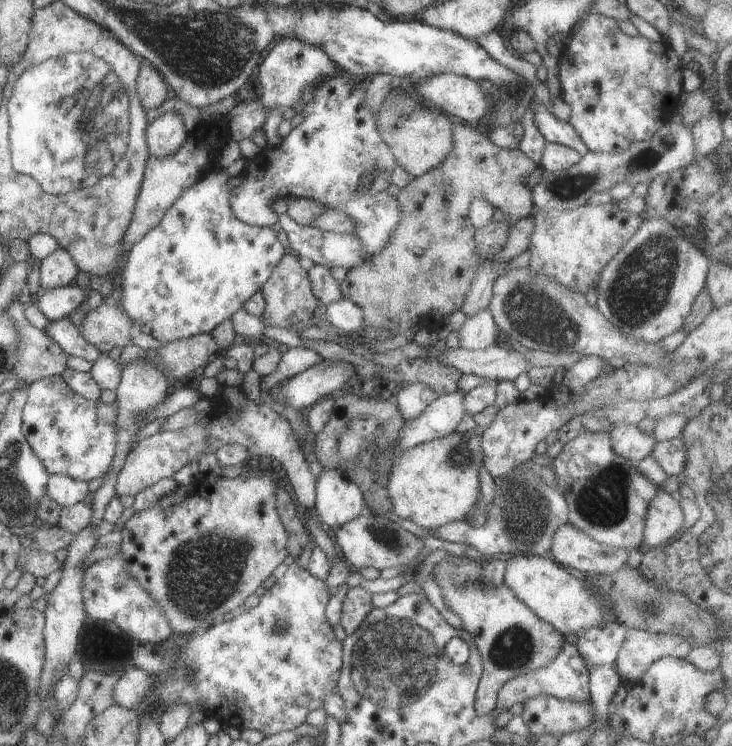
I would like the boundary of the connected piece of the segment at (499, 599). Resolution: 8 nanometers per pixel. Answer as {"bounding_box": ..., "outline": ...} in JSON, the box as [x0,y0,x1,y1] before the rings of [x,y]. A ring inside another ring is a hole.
{"bounding_box":[430,556,563,716],"outline":[[[454,556],[437,562],[430,578],[437,584],[445,608],[459,617],[461,628],[475,638],[482,658],[482,675],[474,694],[475,712],[483,716],[493,710],[499,687],[514,676],[539,670],[553,662],[563,646],[563,637],[547,622],[537,618],[502,582],[501,586],[483,586],[479,580],[480,560]]]}

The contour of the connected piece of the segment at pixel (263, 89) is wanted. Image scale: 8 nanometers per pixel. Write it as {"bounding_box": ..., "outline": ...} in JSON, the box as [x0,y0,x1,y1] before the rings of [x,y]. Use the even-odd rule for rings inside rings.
{"bounding_box":[258,38,341,111],"outline":[[[276,38],[275,46],[258,66],[259,102],[269,111],[273,108],[286,108],[301,96],[307,86],[315,87],[323,78],[341,72],[339,67],[327,58],[319,46],[309,46],[297,38]]]}

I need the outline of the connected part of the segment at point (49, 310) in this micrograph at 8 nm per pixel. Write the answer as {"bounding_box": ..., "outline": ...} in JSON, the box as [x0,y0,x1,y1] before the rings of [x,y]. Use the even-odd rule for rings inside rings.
{"bounding_box":[30,284,88,321],"outline":[[[73,284],[51,290],[39,288],[36,295],[30,298],[30,304],[35,304],[48,321],[55,321],[67,318],[78,303],[83,302],[84,298],[87,300],[88,291]]]}

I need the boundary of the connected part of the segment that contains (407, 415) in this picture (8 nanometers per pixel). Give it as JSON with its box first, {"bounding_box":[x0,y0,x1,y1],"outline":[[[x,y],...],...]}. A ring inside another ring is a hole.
{"bounding_box":[392,383,437,420],"outline":[[[407,383],[395,389],[392,401],[397,406],[397,412],[404,420],[411,420],[421,414],[432,400],[437,398],[436,393],[423,383]]]}

